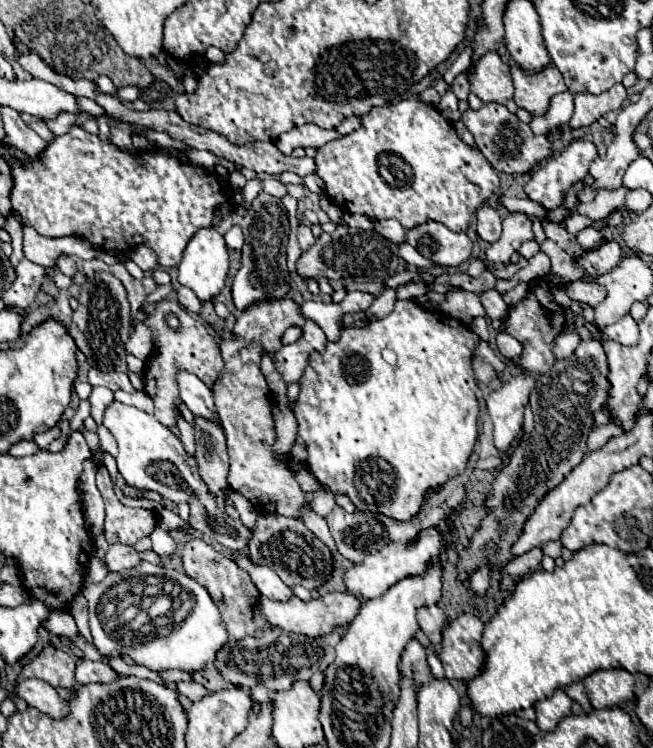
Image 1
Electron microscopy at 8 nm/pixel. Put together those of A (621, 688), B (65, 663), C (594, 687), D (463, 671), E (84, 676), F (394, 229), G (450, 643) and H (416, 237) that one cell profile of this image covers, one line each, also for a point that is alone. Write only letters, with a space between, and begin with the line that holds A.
A C
B
D G
E
F
H

